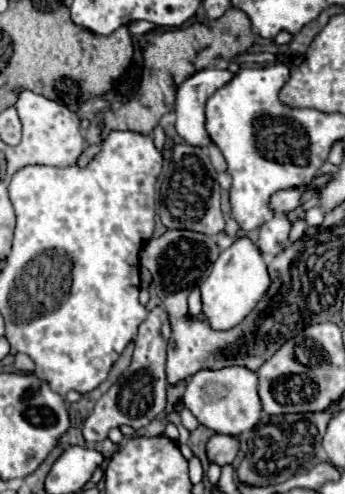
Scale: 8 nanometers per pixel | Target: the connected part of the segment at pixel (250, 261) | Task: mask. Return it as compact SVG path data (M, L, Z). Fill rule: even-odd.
M238 238L230 248L226 248L218 260L214 262L214 268L206 282L200 286L202 292L202 314L210 328L214 330L230 330L238 322L242 322L256 302L266 294L268 290L268 272L266 264L262 260L260 250L256 244L252 244L248 238Z

